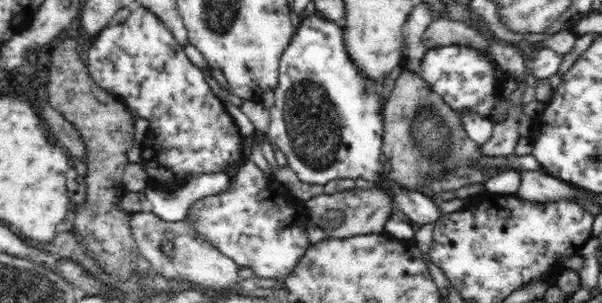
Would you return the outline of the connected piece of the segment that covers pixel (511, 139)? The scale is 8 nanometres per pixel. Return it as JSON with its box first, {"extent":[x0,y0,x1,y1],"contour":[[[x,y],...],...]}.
{"extent":[478,117,520,156],"contour":[[[512,117],[493,126],[493,136],[486,145],[478,146],[478,151],[486,156],[508,156],[514,154],[520,141],[518,117]]]}

